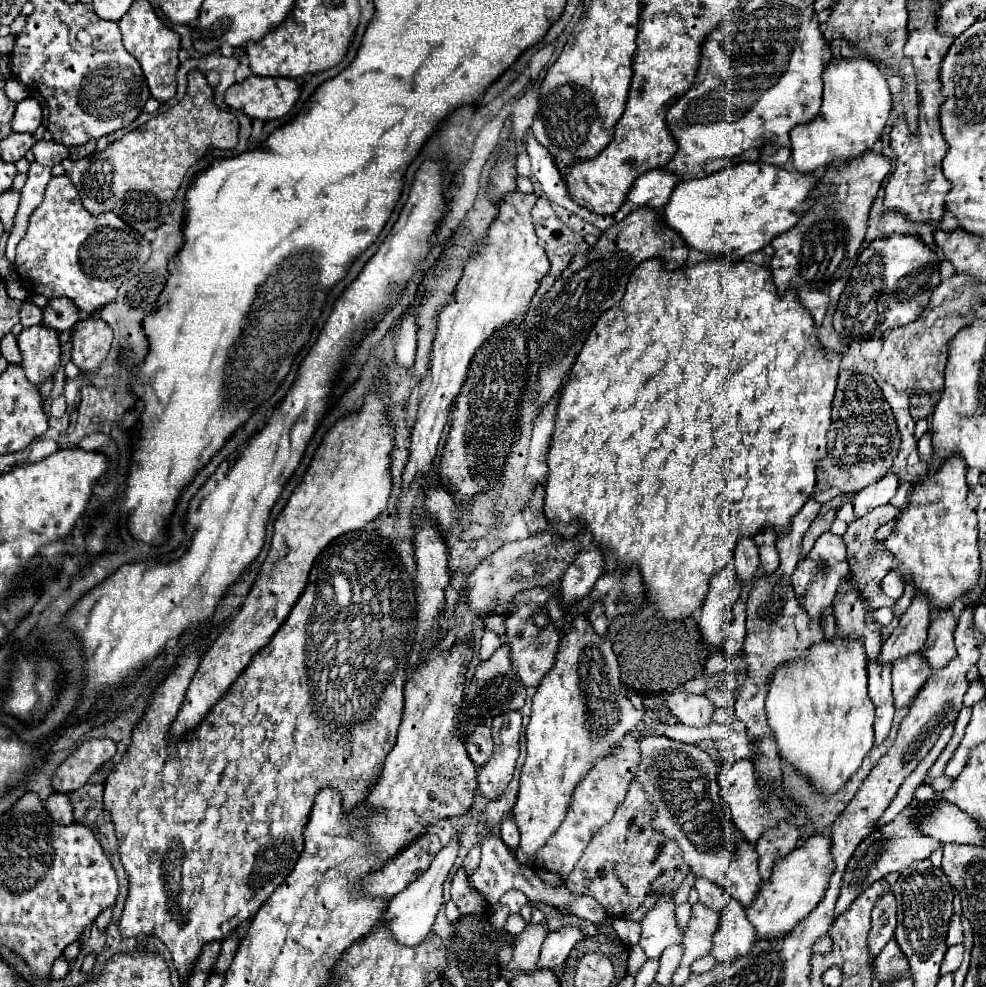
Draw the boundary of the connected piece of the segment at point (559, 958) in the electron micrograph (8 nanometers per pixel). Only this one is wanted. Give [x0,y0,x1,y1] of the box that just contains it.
[537,927,583,969]

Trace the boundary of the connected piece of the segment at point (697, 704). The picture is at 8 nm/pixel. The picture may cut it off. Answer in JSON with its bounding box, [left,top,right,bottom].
[661,689,715,727]

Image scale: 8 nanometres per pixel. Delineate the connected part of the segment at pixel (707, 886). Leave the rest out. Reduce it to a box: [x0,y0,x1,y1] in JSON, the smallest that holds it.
[695,877,731,913]

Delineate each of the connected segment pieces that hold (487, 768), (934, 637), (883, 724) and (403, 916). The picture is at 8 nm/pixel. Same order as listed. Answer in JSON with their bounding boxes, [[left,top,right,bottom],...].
[[477,711,521,799],[921,613,957,671],[869,661,893,747],[379,833,459,947]]

